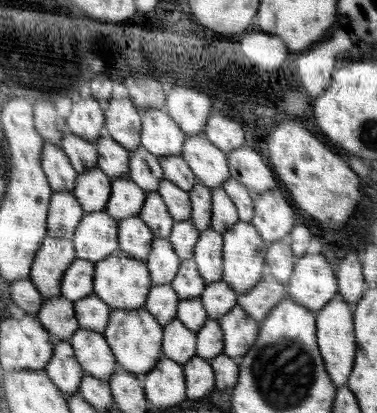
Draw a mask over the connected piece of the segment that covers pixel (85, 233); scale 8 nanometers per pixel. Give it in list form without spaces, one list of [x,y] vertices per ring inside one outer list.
[[[105,211],[86,212],[75,228],[75,256],[96,263],[118,248],[119,221]]]

